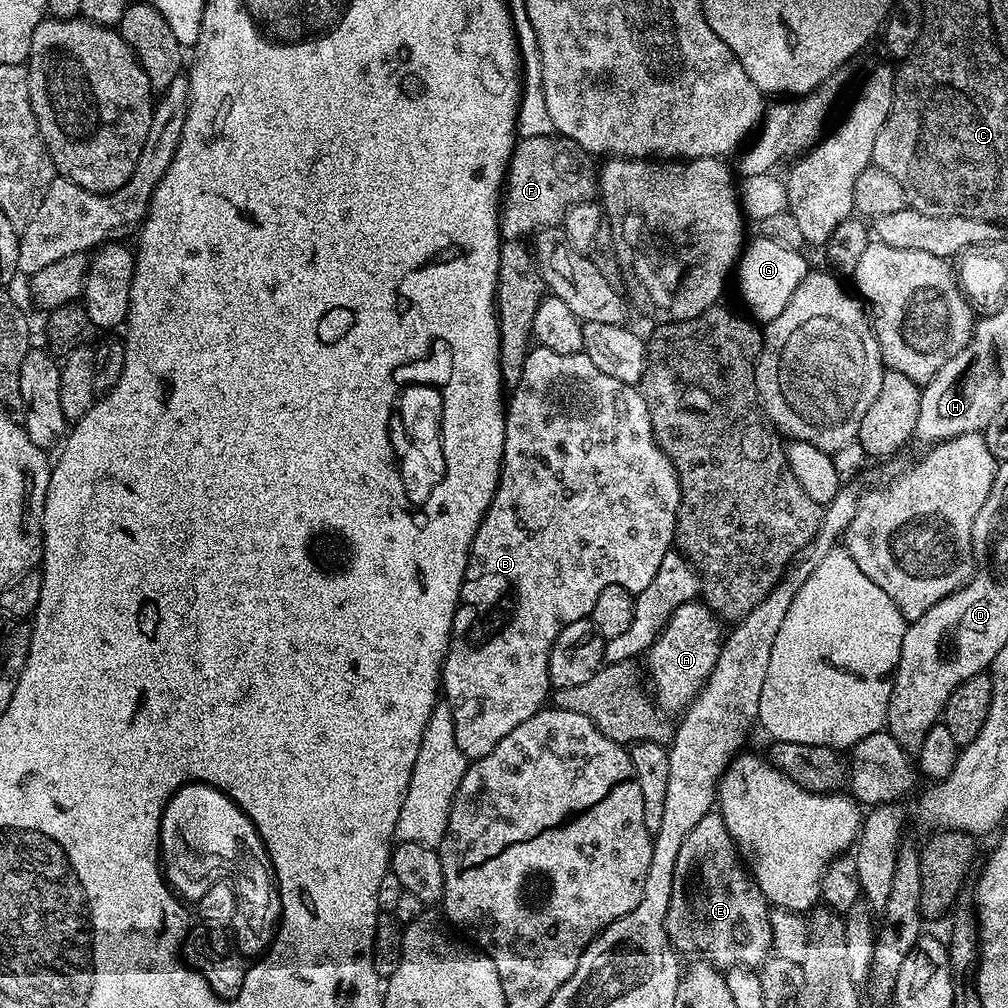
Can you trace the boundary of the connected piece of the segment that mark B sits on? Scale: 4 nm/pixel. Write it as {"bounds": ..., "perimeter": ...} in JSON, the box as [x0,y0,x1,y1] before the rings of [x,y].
{"bounds":[442,346,680,761],"perimeter":[[[539,346],[533,347],[522,366],[522,378],[518,378],[516,387],[511,389],[510,395],[506,400],[506,411],[504,413],[504,462],[500,466],[500,481],[494,490],[494,498],[484,512],[482,522],[478,526],[478,534],[474,534],[474,542],[468,546],[468,565],[464,571],[464,580],[460,584],[460,602],[456,606],[448,652],[444,656],[442,696],[452,708],[452,713],[454,714],[454,738],[458,738],[458,750],[462,750],[462,754],[468,757],[469,761],[474,761],[486,754],[490,754],[490,750],[494,750],[494,746],[498,746],[498,742],[502,742],[502,738],[506,738],[506,734],[510,734],[510,730],[514,730],[514,726],[522,726],[522,722],[526,722],[526,718],[530,718],[534,713],[545,707],[546,701],[550,696],[548,659],[550,658],[552,644],[558,638],[560,629],[570,626],[570,622],[578,622],[591,617],[594,610],[594,602],[598,602],[598,594],[602,594],[602,590],[606,586],[617,584],[622,586],[622,590],[633,594],[646,590],[646,586],[650,586],[650,581],[654,579],[654,574],[658,574],[658,566],[662,563],[662,558],[666,558],[666,554],[673,547],[676,536],[676,511],[679,505],[680,483],[676,478],[676,471],[671,462],[668,461],[664,452],[657,447],[656,440],[652,437],[652,427],[650,426],[650,418],[643,395],[635,387],[618,382],[614,378],[610,378],[608,374],[602,374],[602,370],[598,370],[596,360],[587,351],[575,352],[574,354],[554,354],[554,350],[546,350]]]}

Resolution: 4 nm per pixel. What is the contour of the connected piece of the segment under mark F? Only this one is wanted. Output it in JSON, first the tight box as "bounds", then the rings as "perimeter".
{"bounds":[499,136,598,240],"perimeter":[[[525,136],[517,139],[502,189],[499,232],[504,240],[519,240],[563,221],[572,204],[593,199],[598,192],[598,168],[593,157],[565,136]]]}

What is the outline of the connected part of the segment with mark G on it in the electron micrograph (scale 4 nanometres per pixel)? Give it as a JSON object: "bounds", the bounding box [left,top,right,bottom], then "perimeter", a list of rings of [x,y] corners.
{"bounds":[734,235,810,322],"perimeter":[[[753,235],[743,245],[738,257],[738,267],[734,272],[734,284],[740,287],[740,296],[744,304],[749,308],[751,319],[756,322],[767,322],[778,318],[782,310],[786,310],[786,302],[798,290],[798,286],[810,271],[808,260],[803,256],[804,252],[784,245],[774,238],[762,235]]]}

